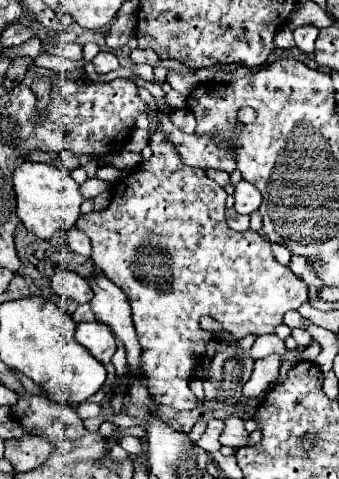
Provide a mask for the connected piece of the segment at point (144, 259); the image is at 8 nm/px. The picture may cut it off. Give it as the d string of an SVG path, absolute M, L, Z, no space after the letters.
M157 131L151 141L149 141L149 147L153 149L153 157L139 163L137 169L131 169L125 179L121 179L115 187L111 187L111 203L107 209L103 211L91 211L87 215L83 215L79 221L77 221L77 227L89 235L91 239L91 245L93 245L93 255L91 259L95 261L95 265L113 281L121 287L121 291L127 295L129 303L131 303L131 311L133 311L133 323L135 323L135 329L139 333L139 343L143 347L143 373L147 375L147 385L149 385L149 391L153 395L153 399L161 405L169 405L173 409L193 409L195 407L195 395L191 393L189 389L189 381L193 379L197 367L201 365L201 357L205 357L205 349L207 349L207 341L211 341L215 335L211 331L205 331L201 329L199 325L199 317L203 315L209 315L213 319L217 319L223 329L235 333L235 339L241 339L249 333L255 333L255 335L263 335L263 333L273 333L273 329L283 321L283 315L289 311L289 309L299 309L299 305L303 301L307 301L307 285L287 267L283 267L275 255L273 255L273 249L271 249L271 243L267 239L263 239L257 231L233 231L227 221L225 221L225 199L227 199L227 193L223 187L219 187L213 179L207 179L205 175L205 169L197 169L197 167L187 167L183 163L183 159L179 159L175 147L171 147L171 143L167 143L163 131Z

